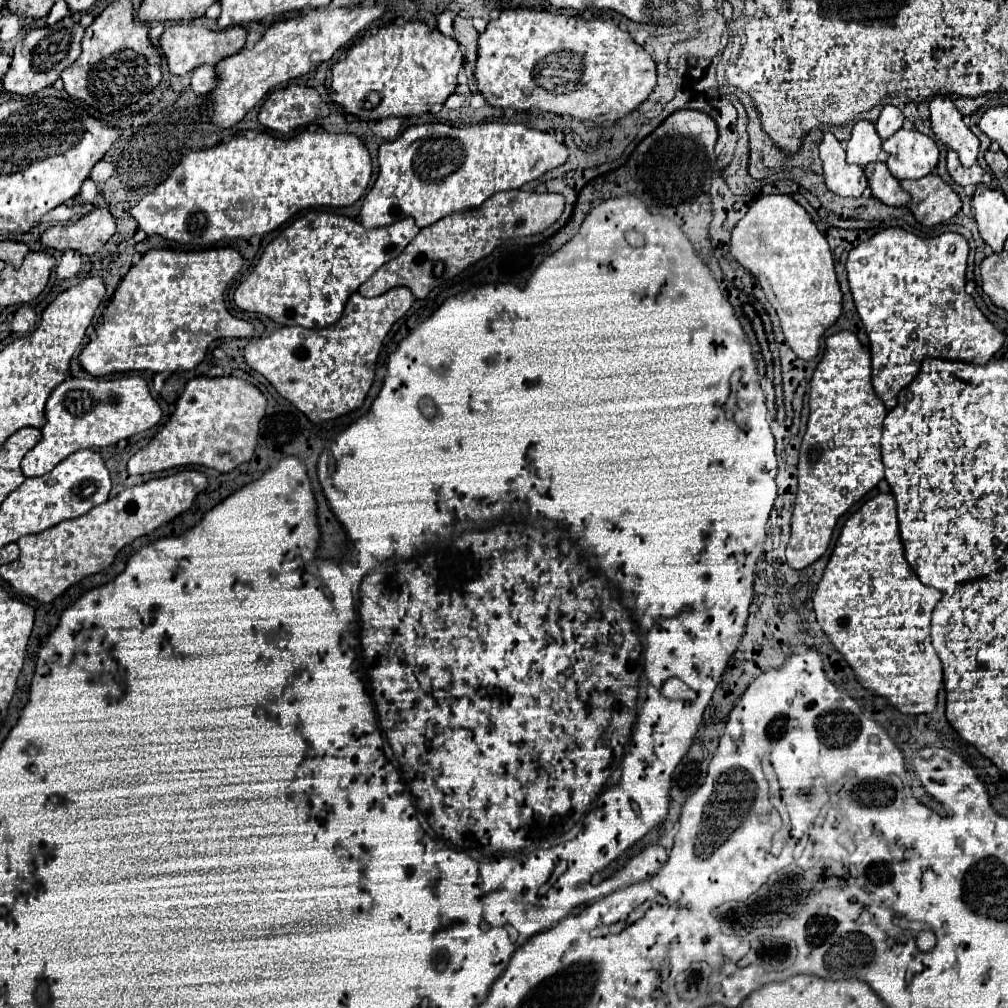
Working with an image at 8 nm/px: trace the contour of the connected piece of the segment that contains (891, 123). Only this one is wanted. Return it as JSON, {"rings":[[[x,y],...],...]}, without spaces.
{"rings":[[[886,105],[882,111],[880,111],[880,117],[876,121],[876,131],[882,139],[888,139],[892,137],[904,123],[904,115],[898,107],[894,105]]]}

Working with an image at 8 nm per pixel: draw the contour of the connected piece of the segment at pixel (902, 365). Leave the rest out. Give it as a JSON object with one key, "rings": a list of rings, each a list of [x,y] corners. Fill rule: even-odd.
{"rings":[[[888,227],[850,251],[846,261],[848,283],[860,319],[870,337],[872,385],[886,409],[896,407],[898,393],[912,383],[924,357],[986,365],[1004,345],[1004,335],[982,315],[974,299],[964,291],[968,251],[968,241],[960,233],[944,233],[922,239],[900,227]]]}

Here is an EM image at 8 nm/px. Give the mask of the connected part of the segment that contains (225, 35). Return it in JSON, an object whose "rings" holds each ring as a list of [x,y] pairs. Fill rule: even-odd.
{"rings":[[[180,21],[180,23],[170,25],[162,33],[160,49],[162,49],[162,55],[168,63],[168,71],[172,75],[186,75],[200,65],[218,63],[230,55],[236,55],[244,47],[244,41],[246,41],[246,29],[244,27],[232,27],[226,31],[210,31],[202,25],[194,25],[190,21]]]}

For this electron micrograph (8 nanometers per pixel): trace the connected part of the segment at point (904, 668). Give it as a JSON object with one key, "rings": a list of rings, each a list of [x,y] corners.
{"rings":[[[880,493],[866,501],[848,517],[826,565],[822,581],[814,593],[814,613],[834,647],[854,669],[858,683],[880,697],[886,697],[900,713],[920,715],[936,709],[936,697],[942,687],[942,663],[930,643],[930,615],[942,593],[916,577],[904,559],[904,547],[898,533],[896,501],[890,493]]]}

